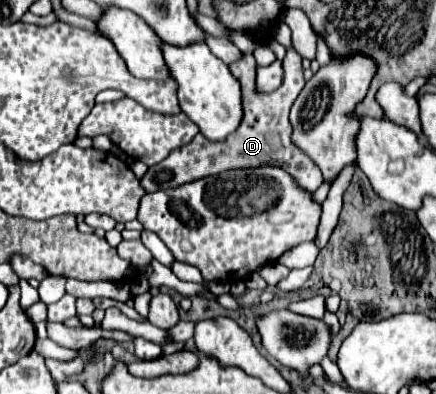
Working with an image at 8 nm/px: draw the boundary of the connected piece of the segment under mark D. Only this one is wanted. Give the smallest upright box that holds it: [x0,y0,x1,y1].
[141,23,323,193]

